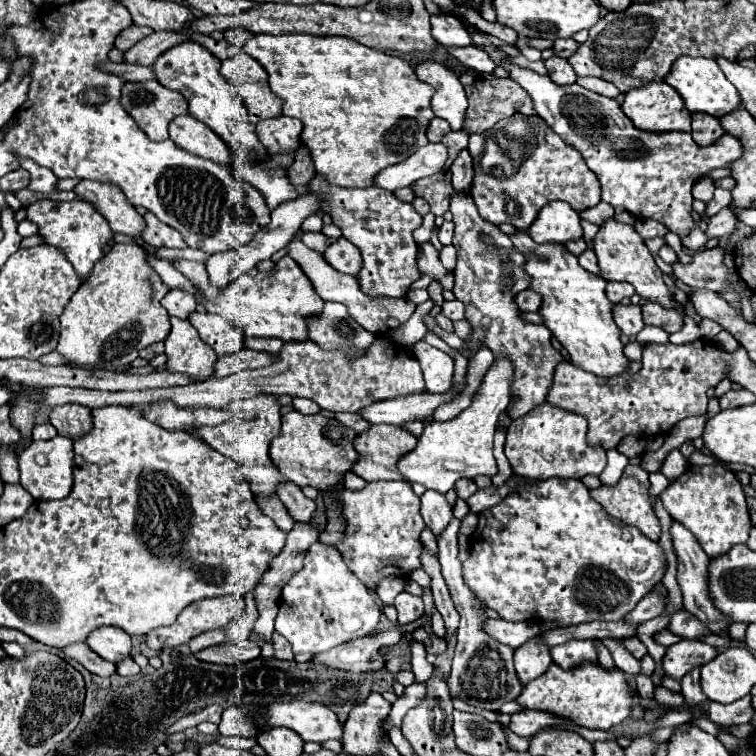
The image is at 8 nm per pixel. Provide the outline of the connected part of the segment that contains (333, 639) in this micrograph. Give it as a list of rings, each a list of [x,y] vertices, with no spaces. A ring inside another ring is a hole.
[[[315,543],[307,551],[305,565],[283,587],[275,631],[281,633],[293,647],[293,653],[325,653],[345,641],[377,633],[381,609],[369,589],[349,573],[341,553],[329,545]]]

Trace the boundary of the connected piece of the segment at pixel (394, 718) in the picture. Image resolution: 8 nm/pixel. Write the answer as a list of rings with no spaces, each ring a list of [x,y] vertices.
[[[415,681],[413,685],[405,687],[405,693],[403,693],[401,697],[397,697],[397,701],[395,701],[393,707],[391,707],[389,717],[387,717],[385,723],[383,723],[385,735],[389,735],[389,731],[391,731],[393,727],[401,727],[401,721],[403,721],[403,717],[407,715],[407,711],[413,709],[413,707],[417,707],[417,705],[425,699],[425,695],[427,695],[427,683],[417,683],[417,681]]]

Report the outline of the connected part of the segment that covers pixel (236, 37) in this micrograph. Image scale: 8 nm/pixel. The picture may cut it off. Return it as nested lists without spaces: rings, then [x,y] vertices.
[[[241,27],[227,29],[227,31],[225,31],[225,39],[227,39],[229,43],[237,45],[237,47],[243,47],[243,45],[245,45],[245,41],[247,41],[251,35],[253,35],[251,31],[247,31],[247,29],[241,29]]]

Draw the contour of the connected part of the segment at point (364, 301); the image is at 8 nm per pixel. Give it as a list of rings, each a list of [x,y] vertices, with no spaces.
[[[295,235],[295,237],[289,241],[287,251],[289,251],[289,255],[297,261],[297,265],[305,271],[305,275],[311,279],[315,291],[319,293],[319,297],[321,297],[323,301],[339,301],[339,303],[347,305],[351,317],[355,317],[355,321],[359,321],[359,325],[363,325],[363,327],[369,329],[371,333],[379,333],[379,331],[387,329],[385,323],[387,323],[389,317],[395,317],[395,319],[399,319],[401,323],[405,323],[405,321],[413,315],[413,311],[415,311],[415,307],[417,307],[415,303],[407,301],[405,297],[399,297],[399,299],[395,299],[395,297],[371,297],[371,295],[367,295],[367,293],[363,293],[363,289],[361,289],[357,277],[353,277],[353,275],[343,275],[343,273],[339,273],[337,269],[333,269],[333,267],[323,259],[321,253],[311,251],[309,247],[305,247],[303,241],[299,239],[299,235]]]

